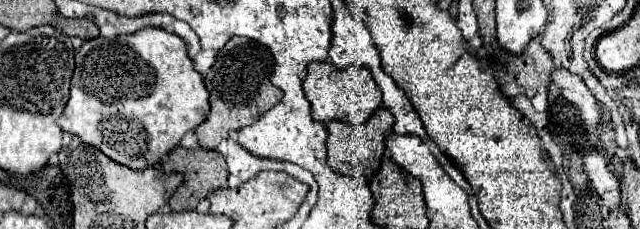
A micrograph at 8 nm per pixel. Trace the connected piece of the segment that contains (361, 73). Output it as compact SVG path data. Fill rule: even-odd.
M309 63L307 77L303 81L303 91L307 101L311 103L311 117L315 121L345 121L345 123L363 123L371 117L375 109L381 105L381 91L373 81L371 73L363 65L351 65L347 69L335 69L331 63Z

